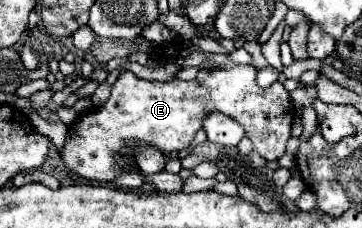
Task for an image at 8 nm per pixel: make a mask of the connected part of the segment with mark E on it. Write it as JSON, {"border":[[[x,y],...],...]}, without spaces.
{"border":[[[229,61],[227,65],[215,67],[211,71],[199,71],[197,79],[193,79],[193,81],[181,81],[181,79],[167,81],[167,83],[145,81],[145,79],[135,77],[135,73],[131,73],[131,71],[121,71],[117,75],[115,83],[111,85],[109,101],[103,107],[95,107],[93,111],[83,113],[73,123],[77,133],[75,133],[75,137],[67,137],[65,147],[61,151],[61,157],[71,171],[79,173],[85,179],[113,181],[123,171],[125,163],[121,161],[121,157],[133,155],[135,143],[149,143],[165,155],[187,149],[189,143],[193,141],[193,137],[197,135],[197,131],[203,127],[203,119],[207,117],[207,113],[219,111],[219,113],[235,119],[239,125],[243,125],[245,137],[251,139],[255,153],[259,153],[267,161],[277,161],[285,153],[287,141],[291,137],[289,133],[291,133],[291,125],[293,125],[295,107],[289,99],[289,93],[285,91],[285,87],[281,83],[273,83],[271,87],[261,89],[255,83],[255,75],[257,75],[257,71],[253,65],[237,65],[233,61]]]}

